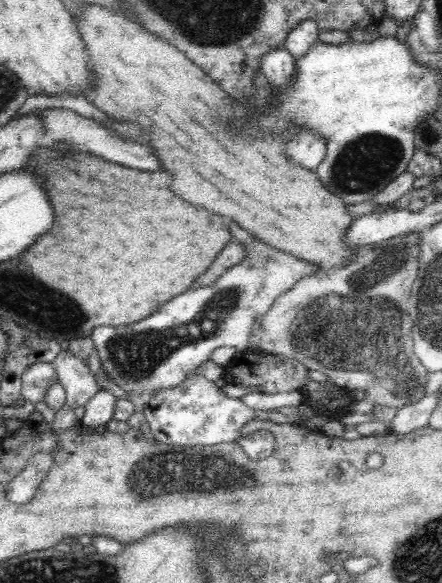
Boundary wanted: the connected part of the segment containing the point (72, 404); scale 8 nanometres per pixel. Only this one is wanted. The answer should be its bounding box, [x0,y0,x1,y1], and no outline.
[51,351,100,410]

